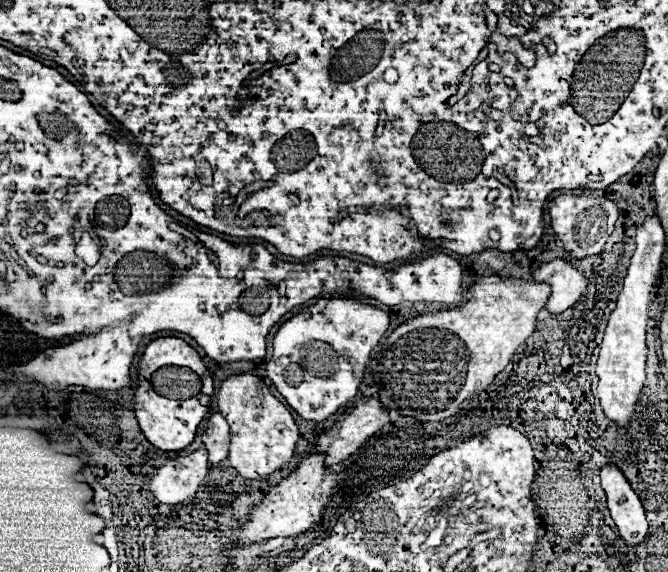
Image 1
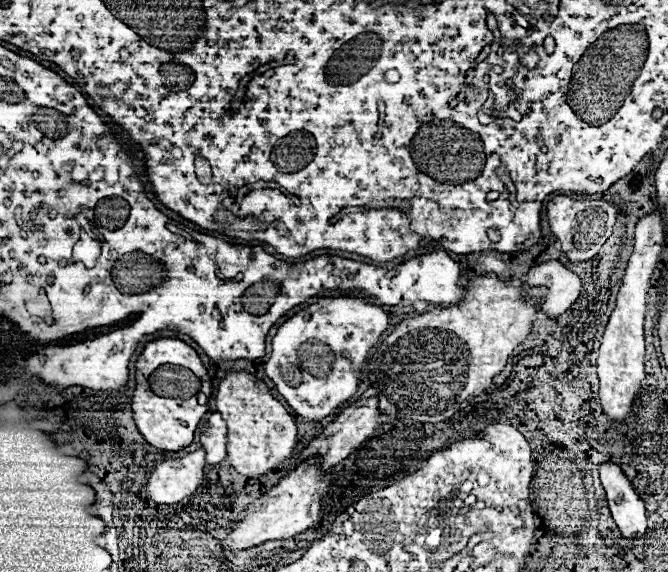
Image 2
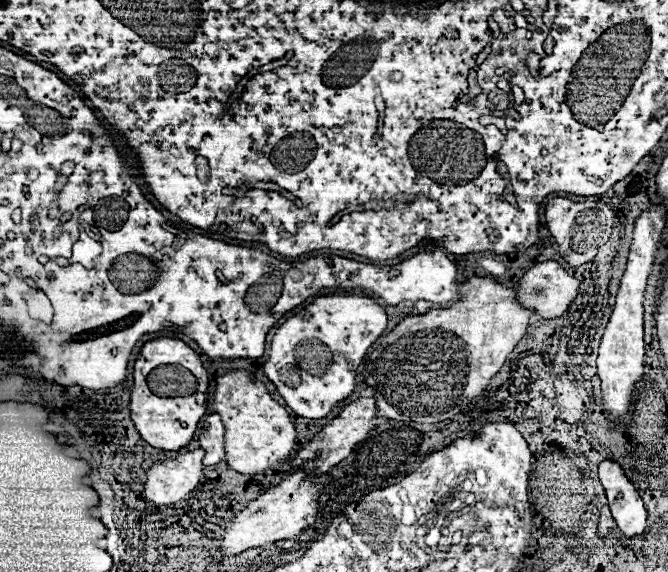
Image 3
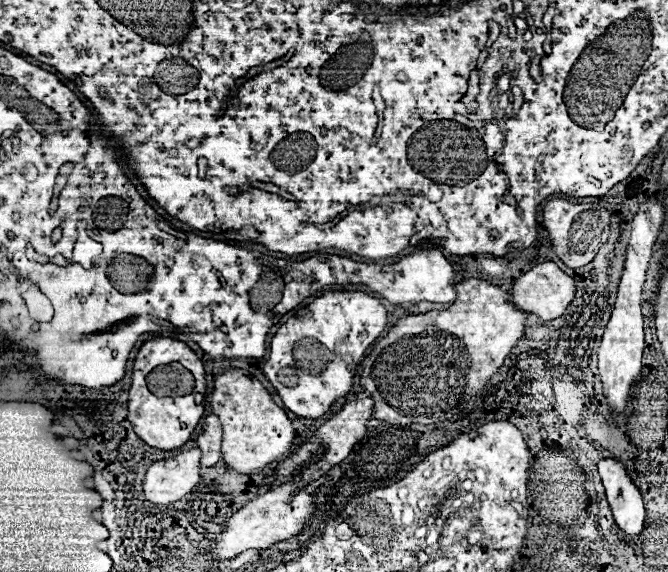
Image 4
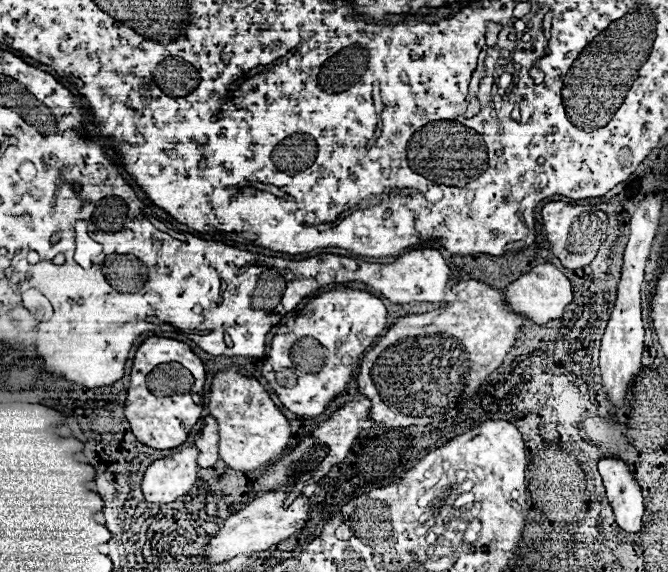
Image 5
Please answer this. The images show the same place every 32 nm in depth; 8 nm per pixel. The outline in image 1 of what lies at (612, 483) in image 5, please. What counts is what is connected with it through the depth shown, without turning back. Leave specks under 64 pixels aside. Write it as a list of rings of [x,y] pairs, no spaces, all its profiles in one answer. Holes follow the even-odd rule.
[[[604,466],[600,470],[600,478],[608,498],[608,510],[618,526],[620,538],[630,546],[638,546],[648,534],[648,522],[640,498],[616,466]]]

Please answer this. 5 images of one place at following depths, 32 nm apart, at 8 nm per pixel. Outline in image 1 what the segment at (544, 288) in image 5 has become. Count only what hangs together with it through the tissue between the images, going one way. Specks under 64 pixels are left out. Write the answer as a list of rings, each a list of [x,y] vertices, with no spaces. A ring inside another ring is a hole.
[[[556,258],[548,264],[542,264],[532,272],[530,278],[552,286],[552,294],[546,304],[546,310],[550,314],[560,314],[568,310],[580,300],[582,294],[586,294],[588,288],[588,278],[564,258]]]

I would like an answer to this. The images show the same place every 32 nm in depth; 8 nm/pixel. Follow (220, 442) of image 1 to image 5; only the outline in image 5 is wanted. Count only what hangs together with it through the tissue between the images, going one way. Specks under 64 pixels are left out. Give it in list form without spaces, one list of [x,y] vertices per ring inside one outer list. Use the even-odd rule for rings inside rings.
[[[214,416],[204,418],[204,428],[200,434],[194,436],[194,444],[200,450],[198,464],[200,468],[212,468],[218,462],[218,442],[220,442],[220,432],[218,432],[218,422]]]

